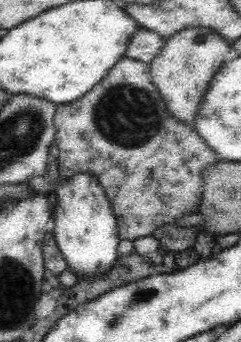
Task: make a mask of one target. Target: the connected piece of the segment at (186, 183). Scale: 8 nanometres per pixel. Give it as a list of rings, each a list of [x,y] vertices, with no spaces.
[[[127,56],[116,63],[106,77],[81,99],[58,104],[54,124],[55,142],[60,151],[56,173],[63,180],[70,180],[77,174],[87,174],[99,182],[117,218],[121,240],[133,242],[140,237],[152,236],[161,225],[191,215],[201,201],[201,171],[215,165],[220,159],[194,127],[179,122],[169,114],[153,83],[150,65]]]

